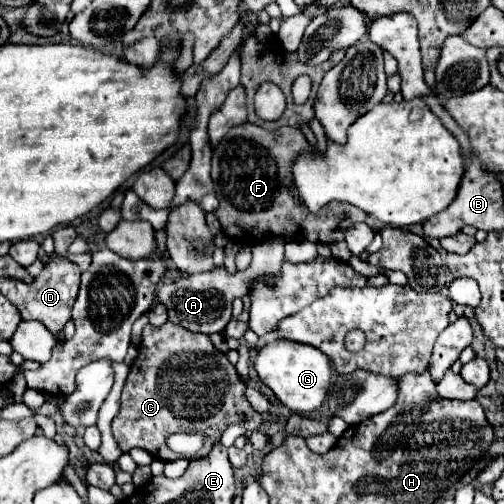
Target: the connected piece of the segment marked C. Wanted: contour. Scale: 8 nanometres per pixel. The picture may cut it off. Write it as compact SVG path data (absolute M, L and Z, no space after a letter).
M170 321L162 327L146 325L142 333L140 353L130 365L130 375L122 389L122 407L112 421L114 439L118 441L118 447L124 453L128 453L132 447L140 447L160 461L174 461L174 451L168 449L164 439L180 431L194 431L202 433L206 439L214 439L218 435L218 429L240 421L240 411L254 411L244 395L244 389L246 383L240 379L226 355L212 345L208 335L194 335Z

